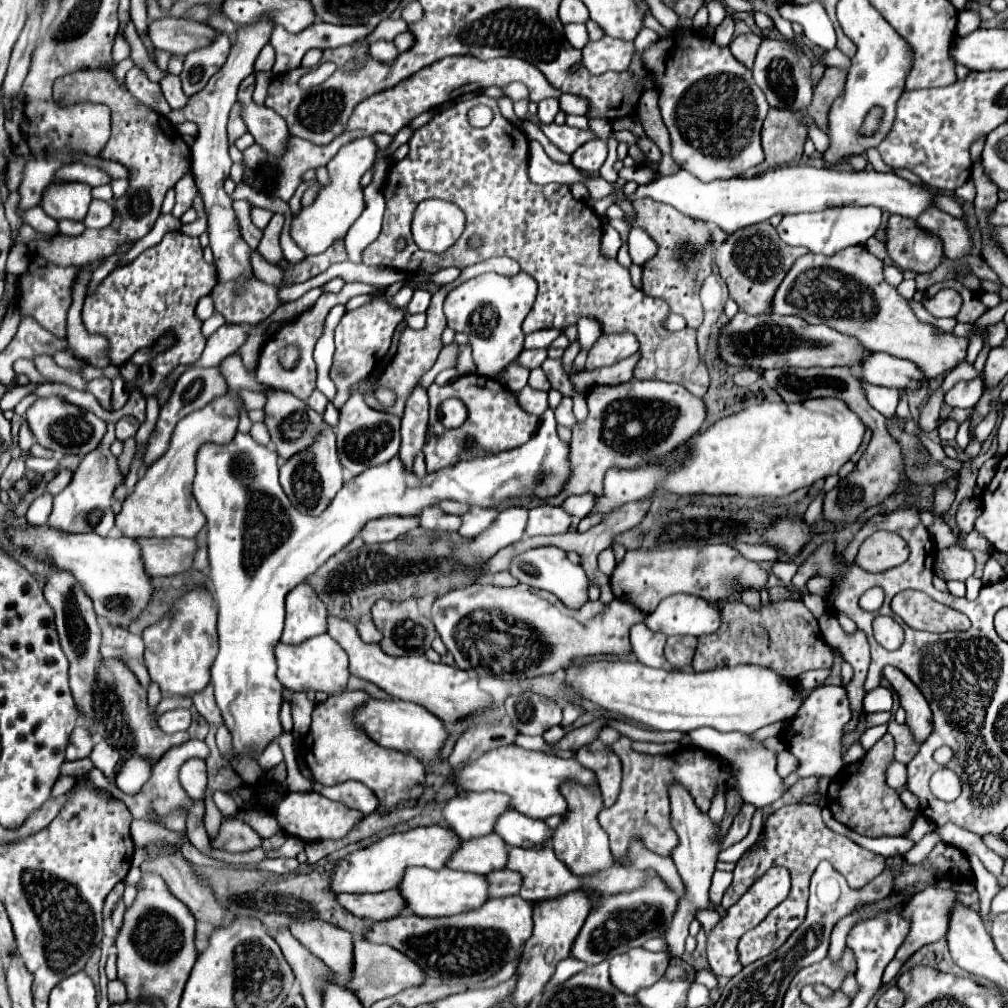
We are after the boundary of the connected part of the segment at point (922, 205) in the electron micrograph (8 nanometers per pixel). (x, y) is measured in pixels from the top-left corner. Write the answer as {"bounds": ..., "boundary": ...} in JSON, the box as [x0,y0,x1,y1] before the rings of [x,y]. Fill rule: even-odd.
{"bounds":[628,164,932,234],"boundary":[[[800,164],[774,168],[756,178],[732,178],[714,182],[702,182],[688,170],[678,170],[676,174],[660,176],[660,180],[650,182],[648,186],[638,186],[636,194],[628,200],[644,196],[670,204],[690,218],[712,222],[728,234],[744,226],[764,222],[774,214],[816,212],[836,206],[878,206],[882,210],[888,210],[890,214],[918,218],[922,210],[932,206],[932,194],[926,188],[914,186],[892,172],[876,172],[876,170],[842,172],[832,168],[812,168]]]}

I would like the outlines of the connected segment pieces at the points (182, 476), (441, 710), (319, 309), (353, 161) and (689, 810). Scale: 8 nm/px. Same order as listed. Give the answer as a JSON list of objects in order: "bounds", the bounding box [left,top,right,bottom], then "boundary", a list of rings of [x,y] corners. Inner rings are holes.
[{"bounds":[116,394,244,538],"boundary":[[[224,394],[220,398],[214,398],[214,402],[206,404],[204,408],[188,414],[186,418],[182,418],[182,422],[178,422],[172,434],[168,452],[146,470],[146,474],[138,480],[134,492],[122,502],[122,510],[116,516],[116,526],[122,530],[124,536],[128,538],[170,538],[170,536],[194,538],[202,530],[202,526],[206,524],[206,518],[192,496],[194,458],[198,452],[198,446],[202,446],[204,442],[226,444],[234,438],[242,406],[244,402],[238,394]]]},{"bounds":[326,616,494,724],"boundary":[[[328,616],[326,632],[346,650],[348,660],[350,660],[348,670],[352,676],[358,676],[362,680],[376,684],[378,688],[388,692],[392,698],[400,698],[400,700],[408,700],[408,702],[416,702],[424,706],[434,716],[442,718],[444,724],[454,724],[458,718],[494,704],[492,696],[478,686],[474,672],[458,670],[446,664],[434,664],[428,658],[424,658],[424,654],[422,656],[402,656],[402,658],[388,656],[386,652],[382,652],[380,644],[366,644],[358,636],[356,626],[338,616]]]},{"bounds":[256,284,386,400],"boundary":[[[344,284],[344,288],[338,294],[322,294],[316,304],[306,310],[304,314],[298,316],[298,320],[292,320],[288,324],[284,324],[262,348],[260,360],[258,360],[258,368],[256,368],[256,378],[262,384],[268,384],[270,388],[276,390],[286,390],[302,400],[308,400],[310,394],[316,388],[316,364],[312,358],[314,346],[318,342],[318,338],[324,332],[324,322],[328,312],[336,306],[336,304],[346,304],[350,298],[358,296],[358,294],[374,294],[374,292],[382,292],[386,288],[380,286],[370,286],[370,284]]]},{"bounds":[290,136,378,254],"boundary":[[[372,136],[356,138],[348,144],[344,144],[338,154],[328,162],[328,172],[330,172],[330,184],[324,186],[314,200],[312,206],[302,208],[300,214],[292,220],[290,226],[290,236],[296,240],[296,244],[304,250],[304,254],[322,254],[334,240],[344,238],[352,222],[362,214],[364,210],[364,198],[362,198],[362,186],[360,178],[366,170],[372,168],[376,160],[378,146]]]},{"bounds":[666,782,742,958],"boundary":[[[678,782],[668,786],[668,796],[670,796],[670,824],[672,830],[678,834],[678,846],[672,850],[670,858],[674,860],[682,880],[686,882],[686,898],[680,900],[678,906],[678,914],[674,916],[668,932],[666,932],[666,942],[668,942],[668,954],[670,958],[682,958],[684,956],[684,940],[688,936],[688,924],[694,920],[694,912],[698,908],[712,908],[710,900],[708,900],[708,888],[710,888],[710,880],[712,874],[716,870],[716,862],[718,862],[718,854],[722,850],[722,840],[728,834],[734,816],[740,812],[742,808],[742,798],[736,792],[728,792],[726,794],[726,814],[722,818],[722,822],[712,822],[708,818],[706,812],[698,810],[698,806],[694,804],[694,798],[690,796],[690,792],[680,786]]]}]

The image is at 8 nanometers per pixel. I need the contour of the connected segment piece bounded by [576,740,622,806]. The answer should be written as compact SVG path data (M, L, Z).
M594 740L592 744L586 744L578 750L576 760L584 766L590 768L600 784L604 806L612 806L618 798L620 792L620 782L622 782L622 762L620 758L612 752L610 746L602 744L600 740Z

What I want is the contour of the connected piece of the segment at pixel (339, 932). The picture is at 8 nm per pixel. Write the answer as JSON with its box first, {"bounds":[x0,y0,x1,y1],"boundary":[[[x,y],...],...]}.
{"bounds":[290,918,352,984],"boundary":[[[314,918],[292,922],[290,932],[332,970],[336,984],[352,978],[352,934],[348,930]]]}

